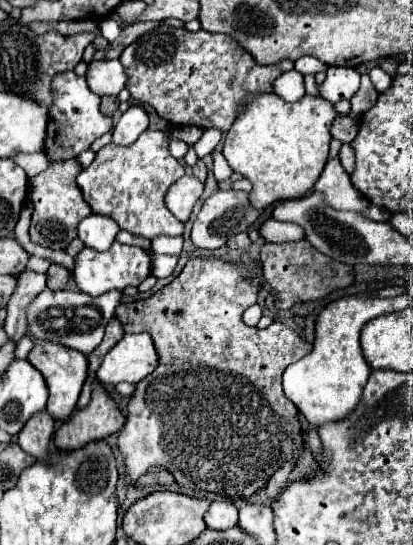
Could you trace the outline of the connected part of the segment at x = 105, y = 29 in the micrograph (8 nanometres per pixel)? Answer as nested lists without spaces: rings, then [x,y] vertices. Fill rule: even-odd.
[[[105,20],[105,22],[101,22],[101,36],[111,44],[111,42],[115,42],[115,38],[121,34],[121,28],[119,28],[119,24],[115,22],[115,20]]]

